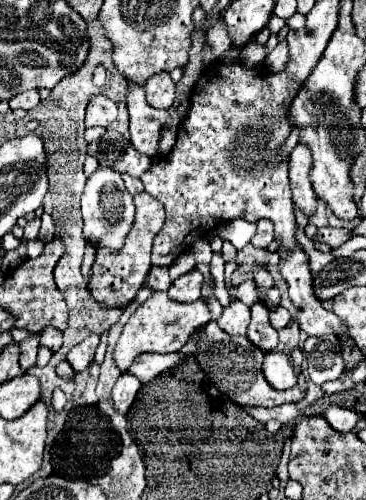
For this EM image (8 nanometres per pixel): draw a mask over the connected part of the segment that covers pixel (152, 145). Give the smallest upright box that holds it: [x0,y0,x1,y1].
[127,84,181,158]

